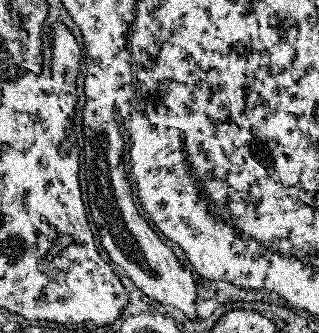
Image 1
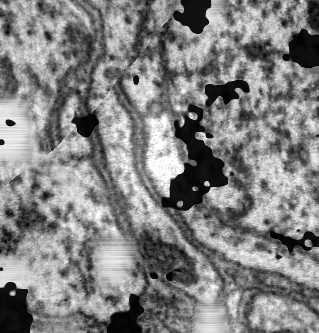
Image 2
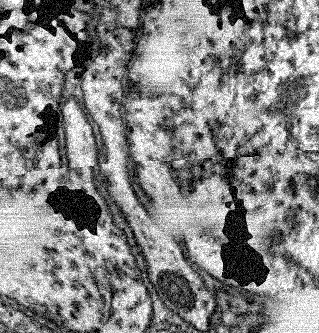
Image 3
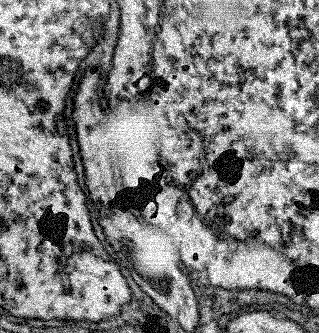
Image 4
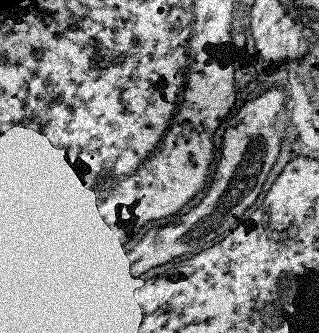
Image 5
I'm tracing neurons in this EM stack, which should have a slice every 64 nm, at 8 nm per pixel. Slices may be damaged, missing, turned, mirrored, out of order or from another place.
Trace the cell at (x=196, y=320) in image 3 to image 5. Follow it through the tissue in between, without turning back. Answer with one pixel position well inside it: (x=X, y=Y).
(x=250, y=150)

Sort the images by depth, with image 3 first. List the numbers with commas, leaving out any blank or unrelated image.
3, 2, 4, 5, 1

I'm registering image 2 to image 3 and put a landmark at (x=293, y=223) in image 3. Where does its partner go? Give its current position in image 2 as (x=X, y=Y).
(x=299, y=224)

